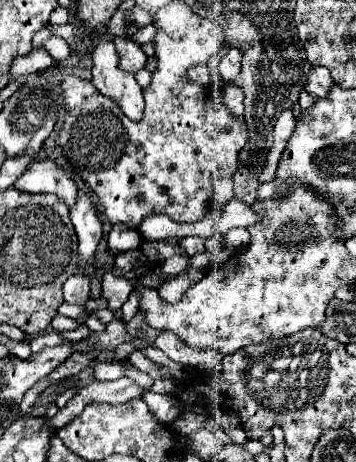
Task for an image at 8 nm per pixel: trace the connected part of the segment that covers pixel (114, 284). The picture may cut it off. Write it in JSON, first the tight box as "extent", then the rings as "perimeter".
{"extent":[101,272,133,310],"perimeter":[[[107,272],[101,280],[101,294],[109,300],[109,310],[119,310],[123,302],[129,298],[133,292],[133,284],[127,278],[117,278],[115,274]]]}

